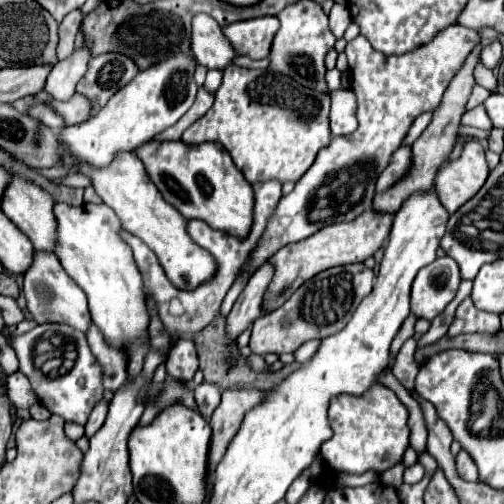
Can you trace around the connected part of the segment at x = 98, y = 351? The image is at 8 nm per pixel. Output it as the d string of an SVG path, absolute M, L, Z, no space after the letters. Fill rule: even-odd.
M91 326L91 330L87 332L87 340L89 340L89 348L93 352L93 356L99 360L101 370L103 370L103 386L105 390L117 392L121 388L121 384L127 380L127 364L125 364L125 356L119 350L109 348L103 342L101 332L97 330L97 326Z

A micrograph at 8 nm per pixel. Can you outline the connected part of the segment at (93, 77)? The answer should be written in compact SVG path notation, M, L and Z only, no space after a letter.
M101 54L89 60L89 70L79 80L77 92L99 106L105 106L119 88L123 88L133 76L137 76L137 72L137 66L127 56Z

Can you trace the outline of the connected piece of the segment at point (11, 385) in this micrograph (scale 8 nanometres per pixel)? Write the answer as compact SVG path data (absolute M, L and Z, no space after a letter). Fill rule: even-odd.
M21 370L13 372L7 376L7 390L9 390L9 400L13 402L15 408L31 408L37 402L37 396L31 390L29 380Z

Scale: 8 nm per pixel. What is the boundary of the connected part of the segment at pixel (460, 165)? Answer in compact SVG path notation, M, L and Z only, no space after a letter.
M467 140L461 158L447 164L435 176L435 190L441 204L449 214L455 214L481 186L489 176L489 166L485 160L485 150L479 142Z

